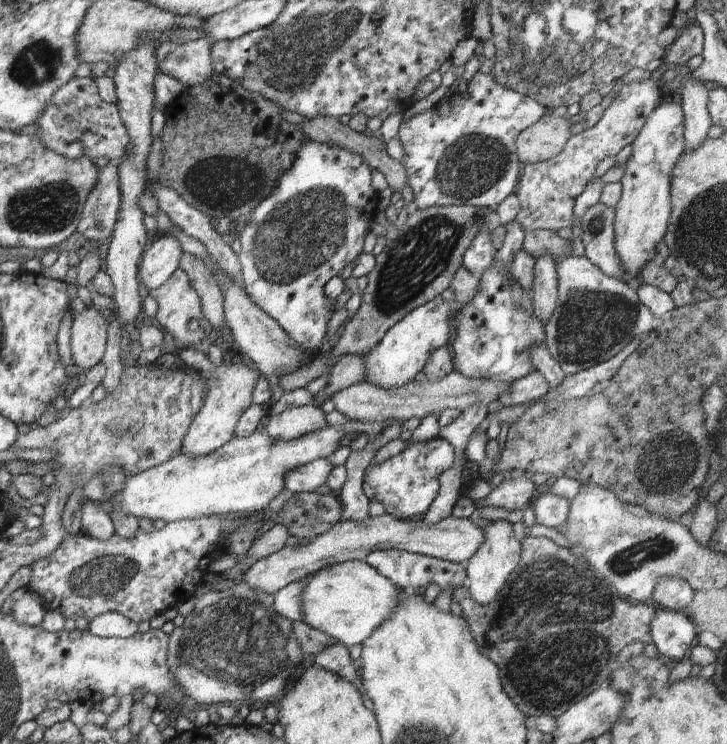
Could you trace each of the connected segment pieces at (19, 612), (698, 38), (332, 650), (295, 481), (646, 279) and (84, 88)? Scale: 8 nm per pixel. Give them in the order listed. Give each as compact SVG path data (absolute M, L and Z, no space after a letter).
M28 587L14 590L12 595L12 612L16 622L22 626L41 626L46 614L42 596L32 592Z
M696 23L680 30L679 38L666 50L665 62L670 67L681 68L697 55L703 54L704 36L702 28Z
M341 643L324 648L320 654L309 659L309 662L328 670L328 672L334 672L336 676L348 680L350 684L354 684L359 677L356 668L354 668L354 662L350 658L348 648Z
M325 458L294 468L290 474L284 476L284 487L290 492L316 493L316 490L326 484L327 477L334 469L334 465Z
M664 240L658 242L652 260L646 266L642 266L640 276L642 276L643 284L660 288L663 292L672 294L679 280L671 276L664 266L664 262L668 256L670 256L670 250L666 246L666 242Z
M74 77L62 86L35 122L38 124L40 142L49 150L66 158L76 159L86 156L90 160L110 158L118 164L130 152L130 138L120 117L116 103L106 103L100 98L94 78Z

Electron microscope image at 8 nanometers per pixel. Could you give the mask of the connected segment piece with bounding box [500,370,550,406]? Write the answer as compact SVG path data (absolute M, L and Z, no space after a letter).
M538 370L530 372L520 381L516 380L508 388L508 392L502 395L500 399L504 406L516 406L516 404L529 404L532 400L539 400L549 392L548 382L544 374Z

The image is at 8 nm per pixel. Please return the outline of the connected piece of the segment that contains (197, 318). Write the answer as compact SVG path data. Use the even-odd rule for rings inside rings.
M177 269L160 288L152 290L148 295L158 303L158 312L155 317L171 343L178 347L193 347L194 344L202 342L206 336L213 336L214 330L204 317L200 296L191 286L186 272Z

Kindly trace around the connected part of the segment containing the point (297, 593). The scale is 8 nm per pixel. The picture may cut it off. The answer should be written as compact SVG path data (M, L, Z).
M318 572L304 576L301 580L288 584L274 595L274 612L278 612L292 623L304 620L302 612L302 590L308 584L308 578L314 578Z

